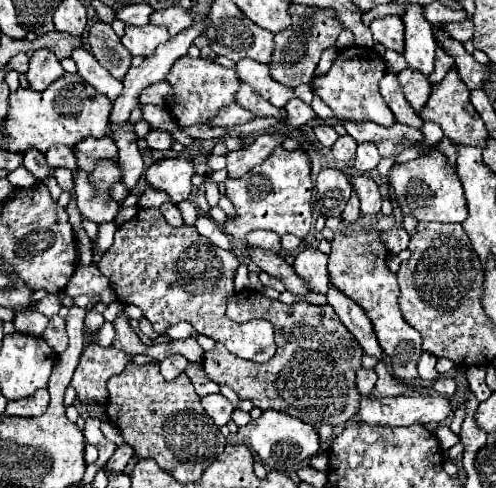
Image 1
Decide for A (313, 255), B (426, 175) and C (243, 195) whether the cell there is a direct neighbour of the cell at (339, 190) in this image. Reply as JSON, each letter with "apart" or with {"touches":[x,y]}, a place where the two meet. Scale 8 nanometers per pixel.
{"A":"apart","B":"apart","C":{"touches":[313,197]}}

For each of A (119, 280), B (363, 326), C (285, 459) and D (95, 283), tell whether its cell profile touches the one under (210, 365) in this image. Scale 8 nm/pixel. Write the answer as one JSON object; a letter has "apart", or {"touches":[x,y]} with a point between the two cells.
{"A":{"touches":[247,321]},"B":{"touches":[346,327]},"C":{"touches":[291,416]},"D":"apart"}

